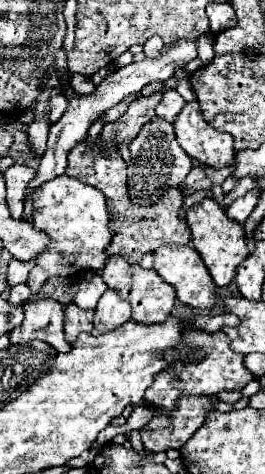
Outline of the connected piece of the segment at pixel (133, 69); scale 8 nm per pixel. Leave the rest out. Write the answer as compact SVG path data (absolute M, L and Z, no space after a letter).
M176 41L174 45L164 45L164 51L160 53L160 57L156 57L156 59L148 59L148 57L146 57L144 61L136 61L136 63L130 63L130 65L126 65L126 67L120 67L120 69L112 71L100 85L96 85L96 89L94 89L90 95L78 95L78 93L74 93L70 81L66 79L66 51L60 47L60 49L56 51L56 55L54 55L54 67L56 67L58 73L64 73L64 75L60 77L60 81L62 81L62 89L66 91L66 95L70 97L70 101L68 101L68 109L64 111L64 115L50 127L48 149L46 149L44 157L40 159L40 167L38 167L36 177L34 177L34 179L30 181L30 185L26 187L26 201L24 201L24 217L22 217L22 219L24 219L24 221L30 221L30 219L32 219L32 213L34 213L34 209L32 209L34 193L36 193L46 181L52 181L54 177L64 175L64 171L66 171L66 157L68 157L70 149L86 137L90 125L94 125L94 121L96 121L100 115L104 115L110 107L118 105L124 97L128 97L128 95L132 95L132 93L140 93L140 89L142 89L146 83L170 79L170 77L174 75L174 69L188 65L194 57L198 57L198 45L196 45L196 41Z

